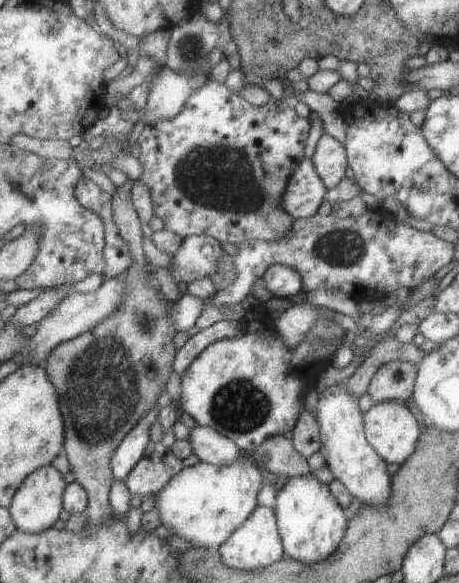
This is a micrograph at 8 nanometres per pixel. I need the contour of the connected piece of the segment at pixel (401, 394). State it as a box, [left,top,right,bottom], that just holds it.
[366,361,417,403]

